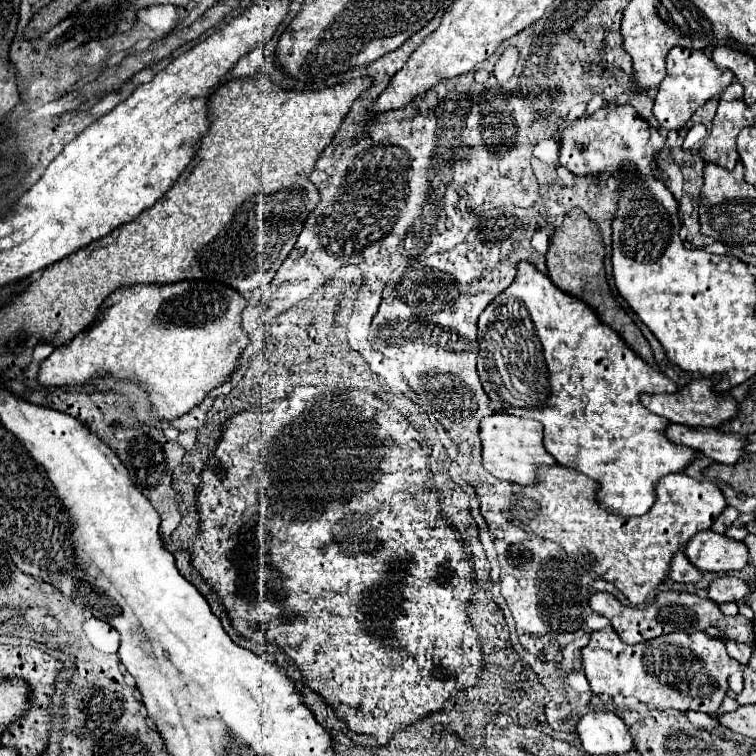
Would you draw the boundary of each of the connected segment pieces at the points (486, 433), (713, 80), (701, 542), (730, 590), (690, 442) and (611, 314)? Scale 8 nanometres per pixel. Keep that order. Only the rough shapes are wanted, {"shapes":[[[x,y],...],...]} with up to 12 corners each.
{"shapes":[[[503,411],[483,417],[483,467],[497,479],[531,485],[555,465],[543,427]],[[675,47],[653,115],[679,131],[735,81],[703,51]],[[711,529],[691,537],[685,555],[699,571],[739,571],[743,541]],[[717,577],[707,595],[715,603],[743,601],[749,585],[737,577]],[[671,423],[665,437],[703,457],[731,465],[747,445],[743,435]],[[571,209],[549,237],[547,275],[587,301],[649,365],[647,339],[605,275],[597,223]]]}

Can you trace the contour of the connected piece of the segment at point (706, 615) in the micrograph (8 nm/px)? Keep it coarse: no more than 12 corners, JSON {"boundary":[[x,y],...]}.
{"boundary":[[611,593],[589,605],[623,643],[717,625],[737,643],[755,645],[747,617],[707,609],[691,593],[657,593],[627,607]]}

